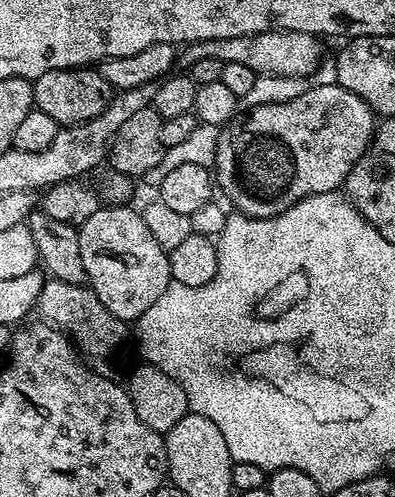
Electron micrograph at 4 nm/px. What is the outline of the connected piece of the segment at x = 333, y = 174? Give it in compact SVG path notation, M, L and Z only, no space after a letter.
M336 83L314 84L305 88L295 99L255 105L245 112L218 132L211 169L215 174L216 188L225 192L224 200L230 206L233 204L238 214L246 217L274 217L313 193L340 190L355 162L369 148L375 132L373 110L363 103L363 99L351 95L351 91Z

